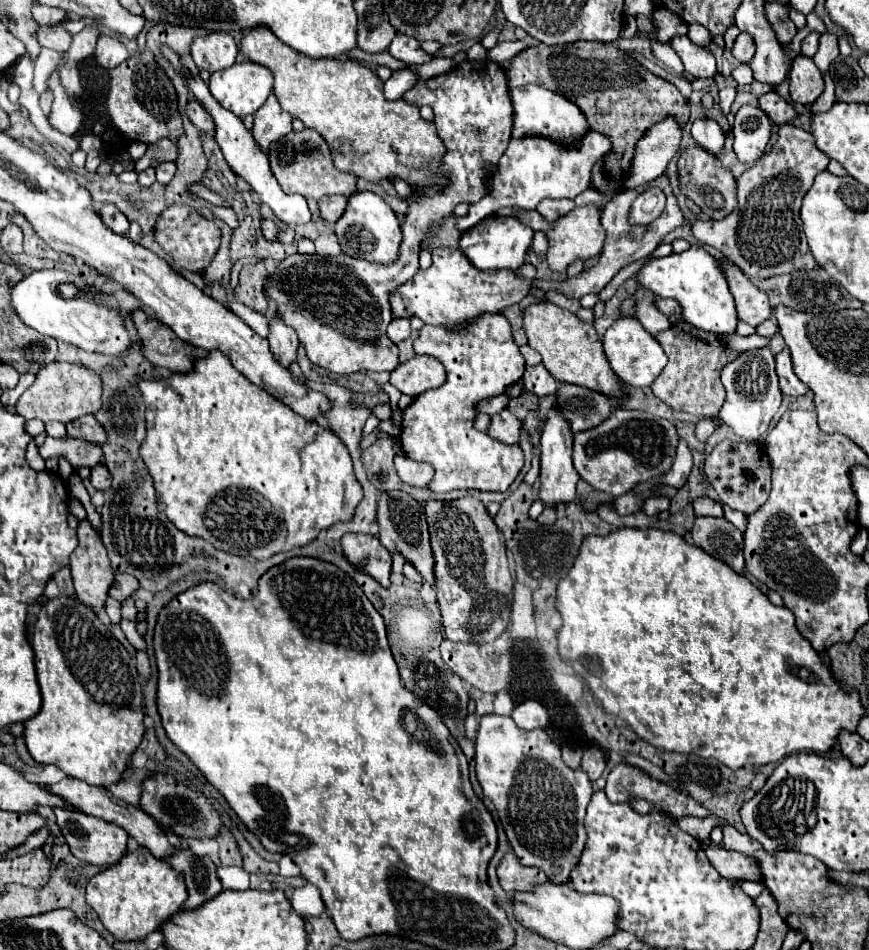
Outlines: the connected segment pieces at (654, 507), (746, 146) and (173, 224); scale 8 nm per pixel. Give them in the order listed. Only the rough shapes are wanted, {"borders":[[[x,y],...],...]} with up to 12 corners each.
{"borders":[[[648,498],[642,504],[646,516],[670,508],[670,498]],[[742,106],[734,120],[740,162],[758,160],[772,124],[758,106]],[[174,204],[156,240],[178,266],[200,272],[220,248],[220,228]]]}

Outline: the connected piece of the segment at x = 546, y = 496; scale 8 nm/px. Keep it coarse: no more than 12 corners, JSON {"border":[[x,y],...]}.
{"border":[[548,412],[540,438],[540,500],[576,500],[572,432]]}

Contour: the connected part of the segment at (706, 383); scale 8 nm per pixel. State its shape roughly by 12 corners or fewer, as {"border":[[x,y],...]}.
{"border":[[674,322],[656,340],[666,370],[654,396],[716,418],[720,372],[740,352],[720,334]]}

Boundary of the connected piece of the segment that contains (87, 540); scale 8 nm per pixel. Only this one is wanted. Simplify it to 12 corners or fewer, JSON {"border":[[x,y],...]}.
{"border":[[88,520],[78,524],[70,570],[76,596],[104,610],[114,570]]}

